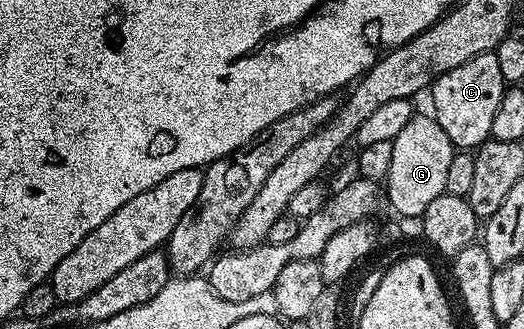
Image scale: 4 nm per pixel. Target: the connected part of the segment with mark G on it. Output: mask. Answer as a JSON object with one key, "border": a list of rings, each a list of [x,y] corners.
{"border":[[[412,115],[409,122],[401,129],[401,134],[391,141],[393,159],[389,161],[389,174],[385,181],[385,200],[396,208],[399,216],[423,215],[425,206],[433,202],[433,198],[447,191],[445,177],[449,170],[449,162],[453,162],[456,147],[451,143],[449,134],[441,130],[434,115]]]}

